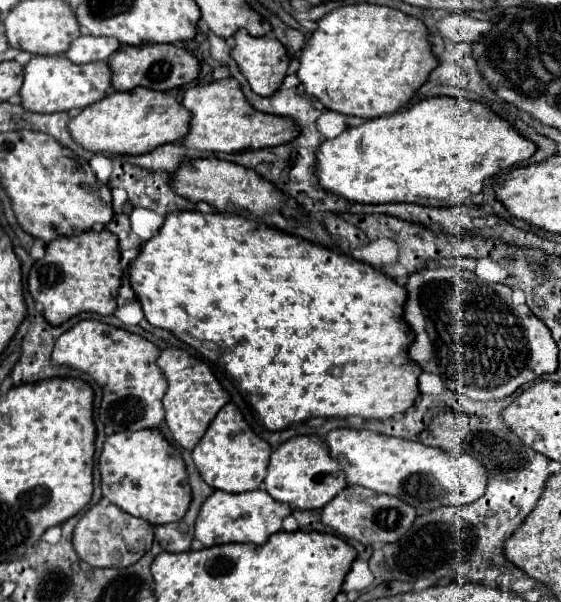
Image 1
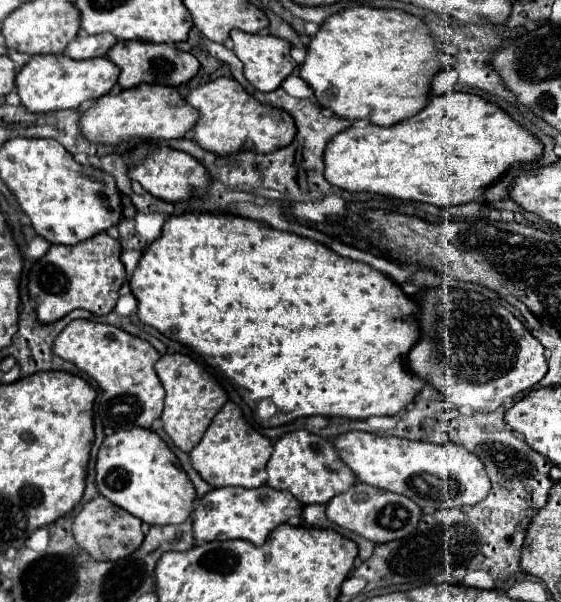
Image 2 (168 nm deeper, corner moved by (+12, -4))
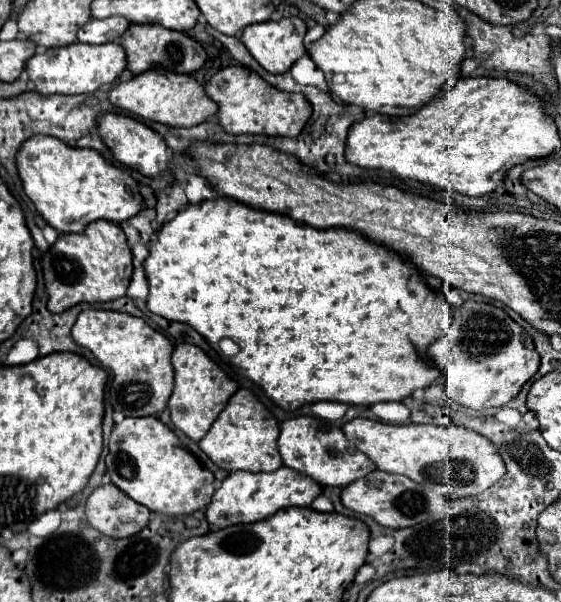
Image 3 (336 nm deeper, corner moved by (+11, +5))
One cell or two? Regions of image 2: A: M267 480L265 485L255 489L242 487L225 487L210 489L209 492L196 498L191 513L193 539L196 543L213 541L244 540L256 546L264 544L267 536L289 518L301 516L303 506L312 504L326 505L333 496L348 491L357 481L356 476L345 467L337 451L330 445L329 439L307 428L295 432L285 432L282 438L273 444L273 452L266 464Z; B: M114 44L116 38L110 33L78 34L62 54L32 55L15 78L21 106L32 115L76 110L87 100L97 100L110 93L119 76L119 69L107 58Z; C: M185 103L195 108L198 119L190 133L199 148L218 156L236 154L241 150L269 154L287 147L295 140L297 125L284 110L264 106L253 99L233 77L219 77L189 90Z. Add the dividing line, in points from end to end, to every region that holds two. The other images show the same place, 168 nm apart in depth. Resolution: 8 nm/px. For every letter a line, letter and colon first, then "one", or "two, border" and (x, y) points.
A: two, border (264, 485), (288, 492), (303, 505)
B: two, border (62, 53), (73, 59), (106, 57)
C: one

